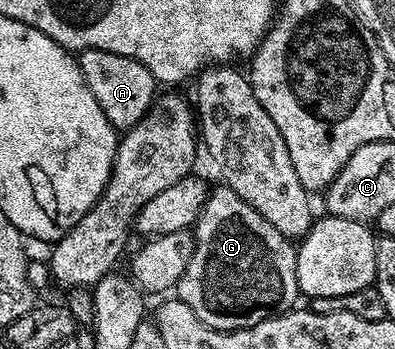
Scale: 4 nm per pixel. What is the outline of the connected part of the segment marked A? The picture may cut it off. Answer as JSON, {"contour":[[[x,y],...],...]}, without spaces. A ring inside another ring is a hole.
{"contour":[[[87,48],[78,53],[77,59],[89,90],[93,90],[93,98],[97,98],[97,106],[105,110],[105,118],[109,118],[115,129],[132,128],[147,117],[157,99],[157,81],[149,70],[145,70],[145,66],[141,66],[141,62],[137,62],[133,56],[96,48]]]}

